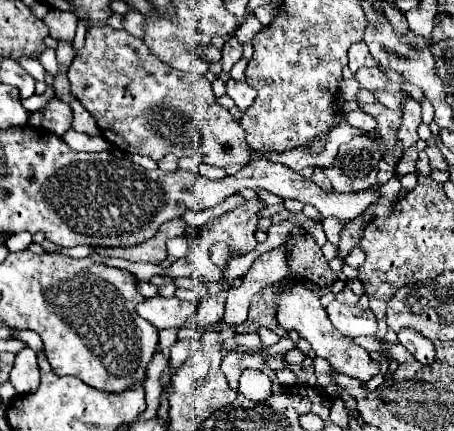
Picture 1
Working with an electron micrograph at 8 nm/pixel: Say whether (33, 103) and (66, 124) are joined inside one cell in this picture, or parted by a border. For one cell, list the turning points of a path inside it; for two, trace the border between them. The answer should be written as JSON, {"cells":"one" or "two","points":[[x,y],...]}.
{"cells":"two","points":[[40,111],[55,95]]}

